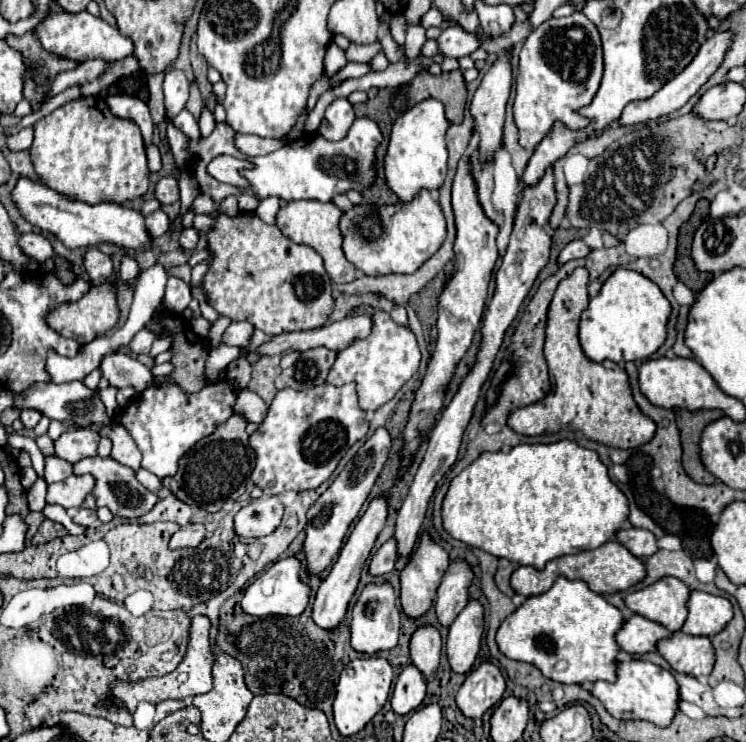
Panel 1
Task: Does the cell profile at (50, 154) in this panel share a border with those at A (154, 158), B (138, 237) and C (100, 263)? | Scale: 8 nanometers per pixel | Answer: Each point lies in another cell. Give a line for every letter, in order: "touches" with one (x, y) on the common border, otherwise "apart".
A: touches (146, 159)
B: touches (76, 197)
C: apart

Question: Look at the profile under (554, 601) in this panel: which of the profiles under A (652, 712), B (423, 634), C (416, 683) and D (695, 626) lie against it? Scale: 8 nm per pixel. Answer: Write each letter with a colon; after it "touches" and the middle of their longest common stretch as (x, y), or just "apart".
A: touches (607, 681)
B: apart
C: apart
D: apart

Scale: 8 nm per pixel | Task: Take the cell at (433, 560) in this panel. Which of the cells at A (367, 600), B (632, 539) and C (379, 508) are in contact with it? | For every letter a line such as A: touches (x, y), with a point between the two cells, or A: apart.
A: touches (398, 604)
B: apart
C: apart

